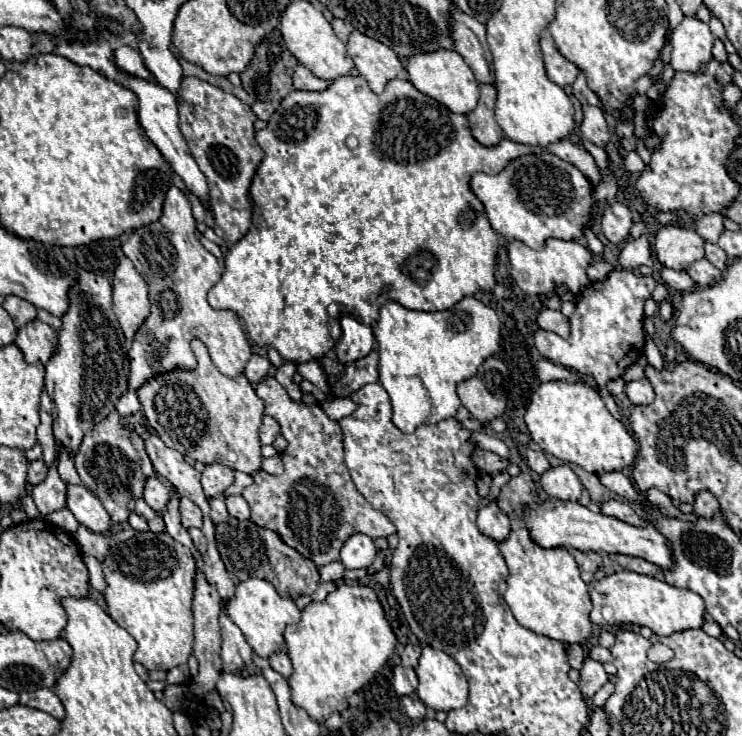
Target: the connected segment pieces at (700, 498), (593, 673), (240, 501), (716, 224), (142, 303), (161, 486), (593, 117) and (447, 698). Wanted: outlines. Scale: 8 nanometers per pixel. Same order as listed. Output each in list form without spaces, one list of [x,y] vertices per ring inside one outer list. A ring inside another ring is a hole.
[[[702,490],[702,492],[696,494],[696,500],[694,500],[694,512],[696,512],[698,516],[710,518],[718,508],[720,508],[720,506],[718,506],[718,500],[716,500],[716,496],[714,496],[712,492]]]
[[[586,658],[580,670],[580,682],[578,682],[584,698],[592,698],[606,682],[608,682],[608,672],[604,670],[604,664],[598,660]]]
[[[228,496],[226,508],[228,508],[230,516],[234,516],[238,520],[250,520],[250,508],[242,496]]]
[[[706,214],[700,220],[696,220],[696,234],[700,234],[706,242],[716,242],[718,236],[722,234],[724,216],[722,214]]]
[[[126,256],[120,260],[114,272],[112,294],[114,294],[114,314],[118,316],[120,328],[126,334],[126,338],[132,340],[138,326],[150,314],[150,302],[148,302],[148,284],[144,276],[132,266],[132,262],[128,262]]]
[[[156,476],[146,480],[146,488],[144,488],[144,500],[146,504],[154,510],[154,512],[164,512],[166,504],[170,498],[170,488]]]
[[[582,104],[582,112],[584,118],[580,122],[580,132],[584,140],[594,142],[596,146],[606,146],[610,140],[608,134],[608,124],[604,120],[604,112],[600,106],[590,106],[590,104]]]
[[[426,646],[422,650],[416,674],[418,674],[418,680],[420,680],[416,694],[428,708],[432,708],[436,712],[438,710],[448,712],[448,710],[464,706],[464,702],[468,700],[468,680],[466,680],[466,676],[462,674],[460,666],[448,654],[444,654],[442,650],[434,650],[434,648]]]

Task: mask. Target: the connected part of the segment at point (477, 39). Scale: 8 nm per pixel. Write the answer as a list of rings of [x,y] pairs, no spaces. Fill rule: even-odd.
[[[454,8],[454,14],[450,16],[450,26],[456,52],[472,68],[476,80],[480,84],[494,84],[496,76],[492,70],[492,52],[486,42],[486,26],[458,8]]]

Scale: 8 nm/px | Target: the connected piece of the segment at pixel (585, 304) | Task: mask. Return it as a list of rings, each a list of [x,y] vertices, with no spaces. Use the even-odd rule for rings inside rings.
[[[612,270],[604,280],[588,284],[576,302],[576,310],[570,316],[570,336],[564,340],[556,336],[554,332],[542,332],[538,330],[534,334],[534,346],[540,352],[542,358],[562,364],[570,370],[576,370],[582,376],[590,376],[598,386],[606,386],[610,380],[616,380],[624,374],[624,370],[638,360],[638,356],[644,350],[644,300],[652,294],[656,282],[652,276],[640,276],[630,270]]]

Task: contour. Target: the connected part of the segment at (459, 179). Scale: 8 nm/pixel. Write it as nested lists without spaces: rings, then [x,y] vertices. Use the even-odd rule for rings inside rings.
[[[362,76],[336,78],[328,86],[328,90],[322,90],[322,92],[294,90],[280,102],[278,110],[270,116],[268,126],[264,130],[256,132],[256,142],[264,148],[266,156],[262,158],[262,162],[252,178],[252,184],[250,184],[250,200],[254,204],[252,206],[254,208],[252,210],[252,226],[244,238],[240,238],[236,244],[232,244],[228,248],[226,258],[224,258],[224,266],[226,266],[224,274],[222,274],[220,282],[216,286],[212,286],[212,290],[208,292],[208,302],[214,310],[236,312],[242,318],[246,332],[250,334],[250,338],[254,340],[256,346],[276,348],[278,354],[286,362],[292,362],[292,364],[300,364],[300,362],[306,364],[306,362],[318,360],[326,352],[330,352],[342,334],[342,330],[340,330],[342,314],[358,316],[360,322],[370,326],[372,322],[378,320],[378,310],[388,300],[398,302],[400,306],[404,306],[408,310],[434,312],[434,310],[452,308],[464,296],[472,296],[476,292],[486,292],[486,290],[494,288],[494,284],[496,284],[494,264],[496,264],[496,252],[498,252],[498,236],[486,218],[482,202],[472,194],[472,190],[468,186],[470,176],[474,172],[496,174],[506,166],[506,162],[510,162],[518,156],[548,150],[548,152],[556,154],[558,158],[574,164],[592,182],[594,188],[600,184],[598,166],[596,166],[594,158],[590,156],[590,152],[586,152],[582,146],[576,146],[570,140],[562,140],[548,148],[532,148],[532,146],[516,144],[516,142],[504,138],[498,146],[484,148],[472,138],[466,116],[450,112],[446,106],[442,106],[434,98],[418,92],[408,80],[398,80],[398,78],[390,80],[382,94],[374,94]]]

